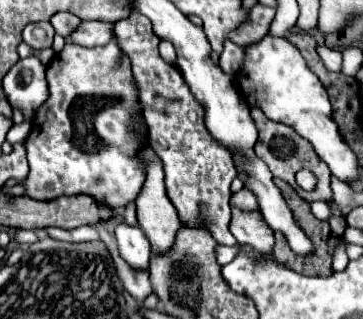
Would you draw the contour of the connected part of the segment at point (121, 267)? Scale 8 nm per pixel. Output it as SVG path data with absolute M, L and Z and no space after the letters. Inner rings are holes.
M103 236L103 242L107 244L111 258L115 262L117 278L121 280L123 288L135 298L135 300L145 300L151 294L151 282L149 282L149 272L147 270L135 270L131 268L123 258L119 258L117 244L113 242L111 236Z

